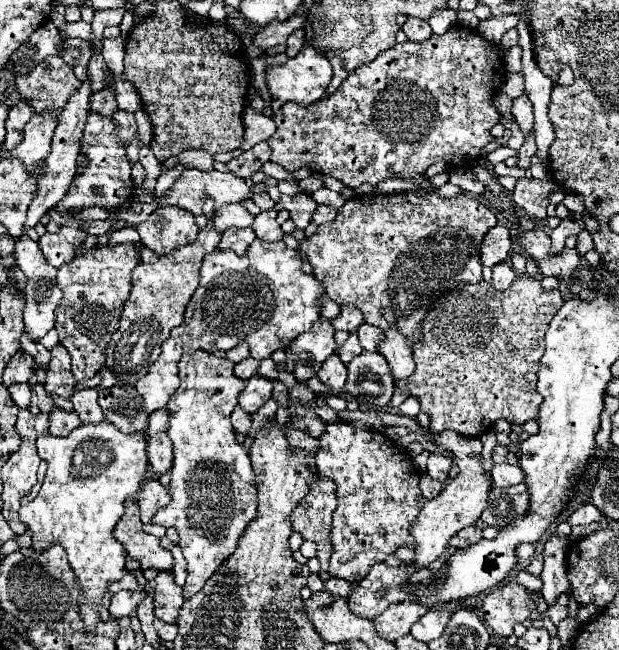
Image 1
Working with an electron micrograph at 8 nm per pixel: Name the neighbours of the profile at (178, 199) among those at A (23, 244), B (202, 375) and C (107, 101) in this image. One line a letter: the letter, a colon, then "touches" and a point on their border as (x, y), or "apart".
A: apart
B: apart
C: apart

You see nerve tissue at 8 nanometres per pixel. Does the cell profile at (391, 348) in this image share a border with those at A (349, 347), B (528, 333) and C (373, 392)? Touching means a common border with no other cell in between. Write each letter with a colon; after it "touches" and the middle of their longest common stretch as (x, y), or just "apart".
A: apart
B: touches (414, 366)
C: touches (387, 363)

